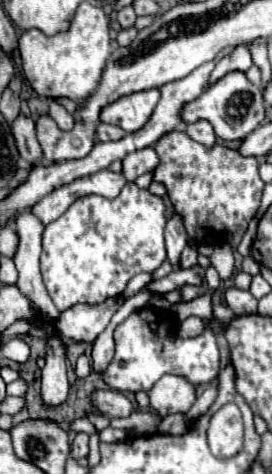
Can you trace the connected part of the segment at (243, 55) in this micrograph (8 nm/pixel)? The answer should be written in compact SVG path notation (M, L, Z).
M237 46L229 56L225 56L221 62L217 62L215 70L211 72L211 78L209 78L209 84L215 84L219 78L223 78L227 72L233 72L233 70L249 70L251 66L251 54L247 50L247 46Z

